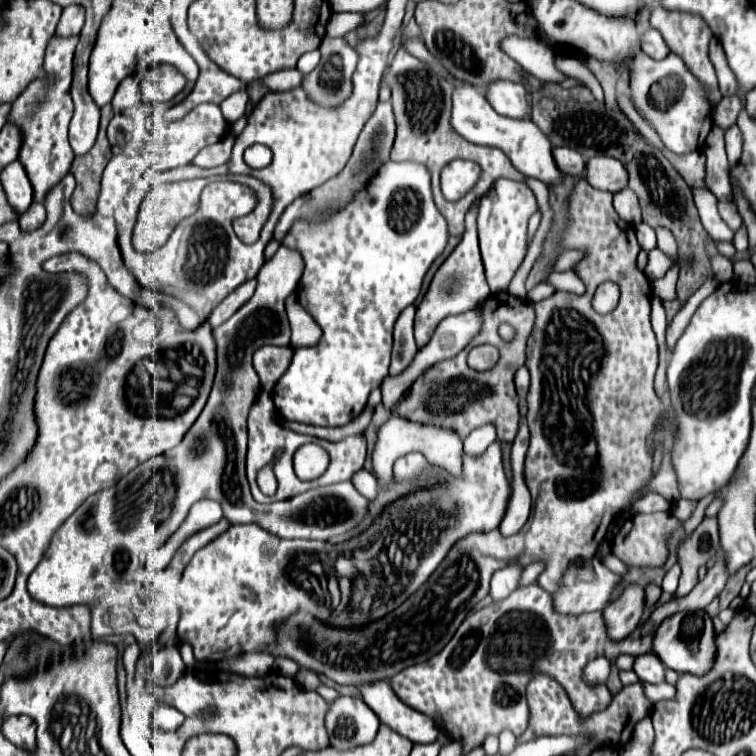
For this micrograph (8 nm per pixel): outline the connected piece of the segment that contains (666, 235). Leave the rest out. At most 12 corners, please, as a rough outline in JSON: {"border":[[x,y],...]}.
{"border":[[655,227],[657,247],[671,257],[677,255],[677,243],[667,227]]}

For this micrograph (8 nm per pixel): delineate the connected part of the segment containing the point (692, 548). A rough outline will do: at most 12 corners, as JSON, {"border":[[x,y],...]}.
{"border":[[705,517],[677,547],[683,597],[701,565],[719,553],[717,517]]}

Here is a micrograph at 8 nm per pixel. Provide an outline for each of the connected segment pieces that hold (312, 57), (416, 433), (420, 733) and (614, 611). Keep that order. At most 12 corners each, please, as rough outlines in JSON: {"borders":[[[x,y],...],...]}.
{"borders":[[[319,51],[305,53],[297,69],[311,73],[319,65]],[[393,415],[373,449],[373,469],[389,483],[397,457],[419,451],[461,475],[457,431]],[[389,681],[359,689],[381,723],[413,743],[433,743],[435,723],[401,703]],[[639,583],[603,609],[607,633],[625,639],[645,611]]]}

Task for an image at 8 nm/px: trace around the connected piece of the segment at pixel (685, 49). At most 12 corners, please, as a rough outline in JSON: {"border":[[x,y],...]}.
{"border":[[651,11],[651,27],[721,101],[709,25],[695,13]]}

